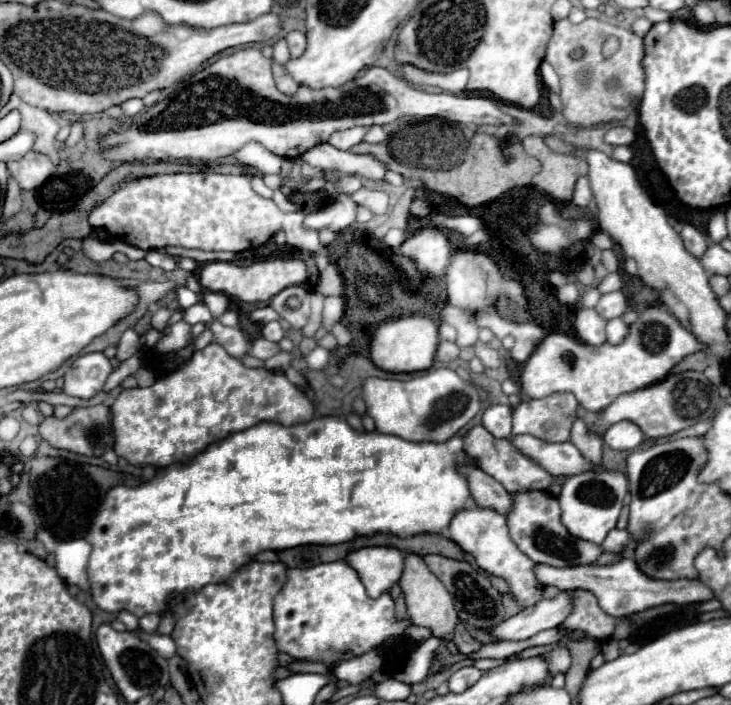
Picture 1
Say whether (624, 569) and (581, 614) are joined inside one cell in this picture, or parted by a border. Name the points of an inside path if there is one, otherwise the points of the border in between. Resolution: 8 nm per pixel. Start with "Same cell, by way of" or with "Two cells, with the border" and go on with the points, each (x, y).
Two cells, with the border (571, 592), (573, 590), (578, 589), (589, 590), (589, 592), (592, 592), (597, 597), (599, 606), (607, 614), (615, 616), (615, 618), (618, 619)

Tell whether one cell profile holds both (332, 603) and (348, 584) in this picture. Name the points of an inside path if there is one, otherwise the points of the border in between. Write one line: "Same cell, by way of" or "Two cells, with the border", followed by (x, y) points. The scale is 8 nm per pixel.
Same cell, by way of (334, 589)

